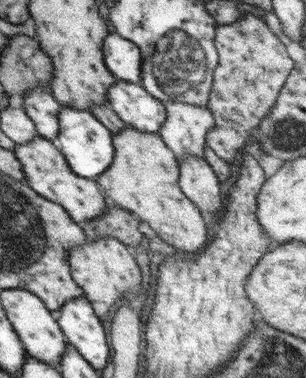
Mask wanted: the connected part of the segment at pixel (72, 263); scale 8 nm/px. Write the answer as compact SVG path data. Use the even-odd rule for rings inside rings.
M99 236L88 239L83 245L72 247L69 252L69 266L72 278L84 291L84 296L91 302L94 312L101 321L109 317L115 309L117 300L122 300L137 293L142 287L142 273L126 245L111 236Z

